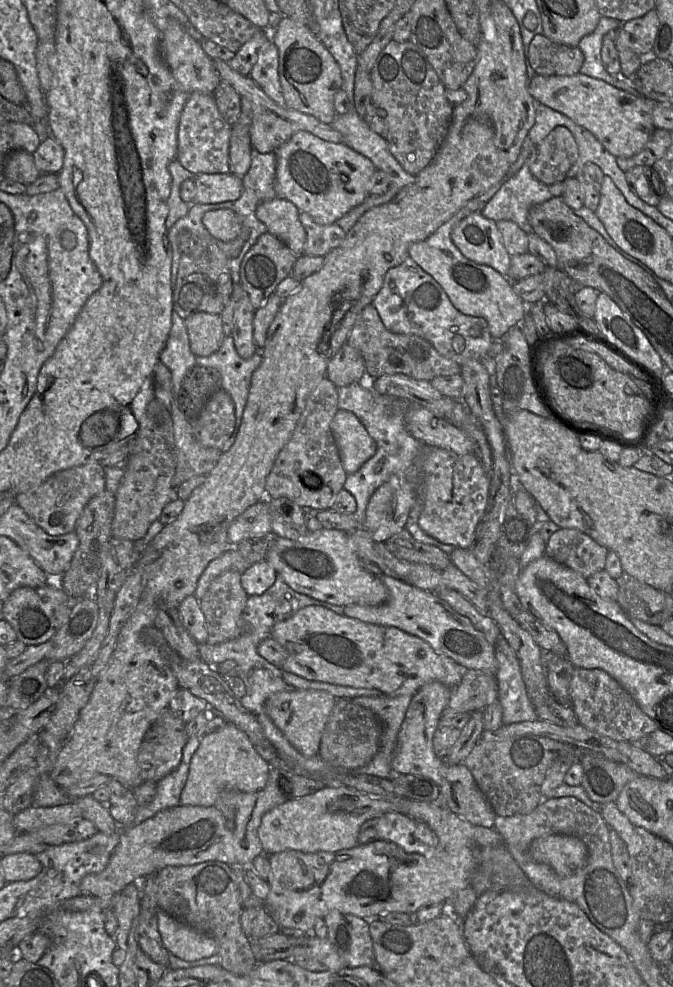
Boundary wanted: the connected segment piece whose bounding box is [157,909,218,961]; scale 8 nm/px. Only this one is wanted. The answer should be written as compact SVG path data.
M157 909L158 930L169 953L185 961L194 961L218 954L217 942L209 935L198 931L174 918L162 909Z

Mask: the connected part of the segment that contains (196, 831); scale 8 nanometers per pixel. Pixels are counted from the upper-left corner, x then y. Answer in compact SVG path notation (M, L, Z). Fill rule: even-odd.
M272 767L269 772L267 783L263 789L258 792L242 792L240 794L240 803L237 807L235 816L235 825L233 829L226 826L223 814L215 807L185 806L178 805L159 811L151 818L143 822L124 827L120 830L120 840L113 850L109 863L106 868L95 874L86 875L81 883L81 894L92 895L95 897L106 897L116 895L131 883L139 883L141 880L155 876L157 872L167 866L190 866L206 861L220 861L233 867L249 867L254 858L264 853L260 839L257 834L258 827L263 815L273 808L283 804L289 797L278 788L279 784L285 784L280 779L282 767Z

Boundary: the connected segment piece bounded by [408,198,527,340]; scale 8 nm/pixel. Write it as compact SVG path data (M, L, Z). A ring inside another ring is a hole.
M477 198L469 200L454 216L440 226L431 236L422 242L417 242L409 247L409 256L428 274L430 274L443 288L452 305L462 314L484 318L489 327L490 334L494 340L501 339L508 331L519 325L527 314L526 303L514 292L513 283L490 266L475 263L467 259L454 245L451 233L454 228L472 213L481 212L485 203Z

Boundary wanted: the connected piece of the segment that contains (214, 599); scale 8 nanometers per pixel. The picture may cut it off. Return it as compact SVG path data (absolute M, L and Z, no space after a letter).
M239 572L222 573L211 582L199 601L206 622L207 644L220 644L241 635L247 599Z

